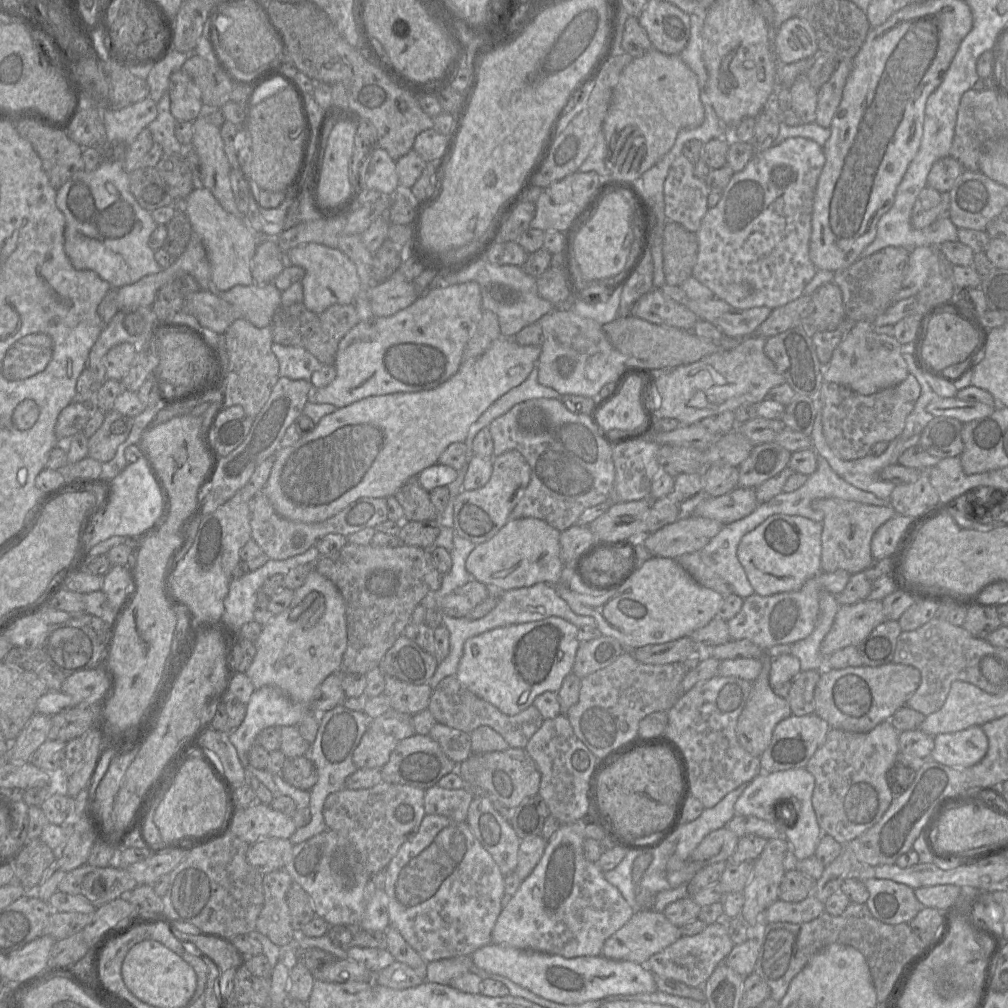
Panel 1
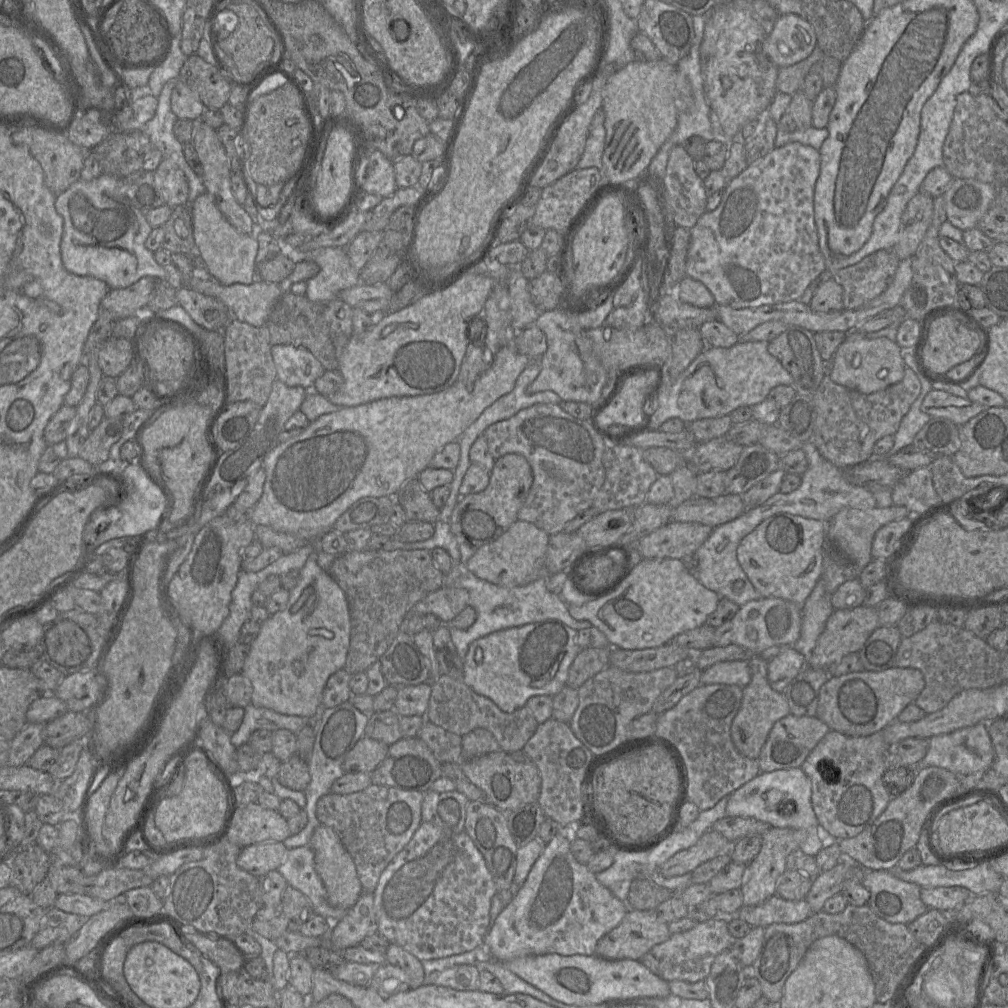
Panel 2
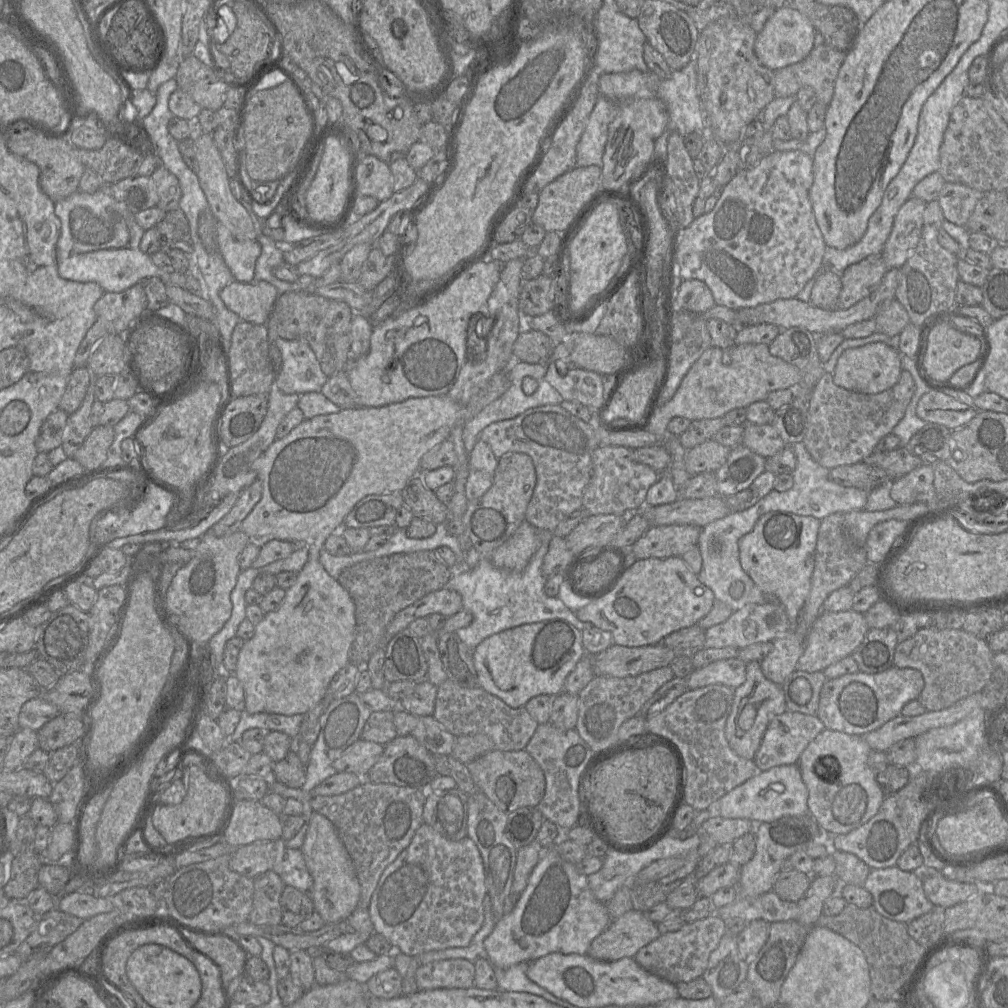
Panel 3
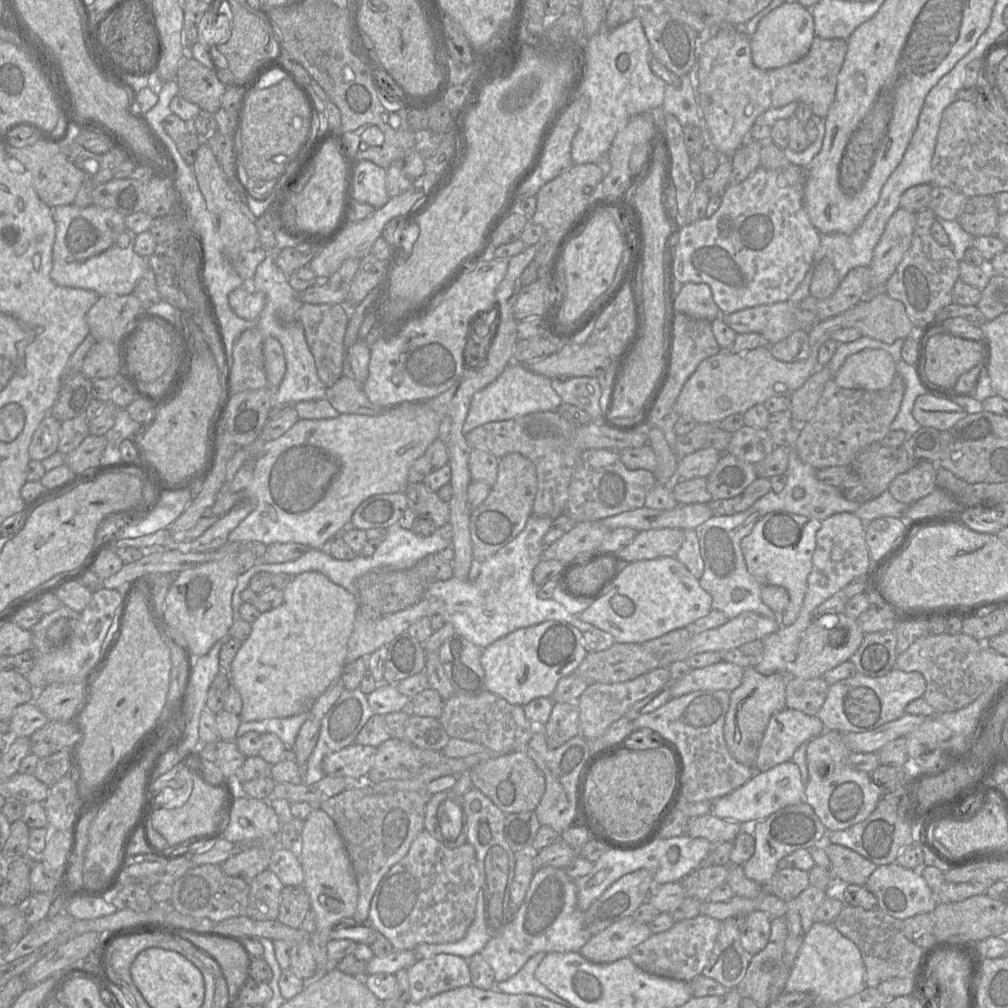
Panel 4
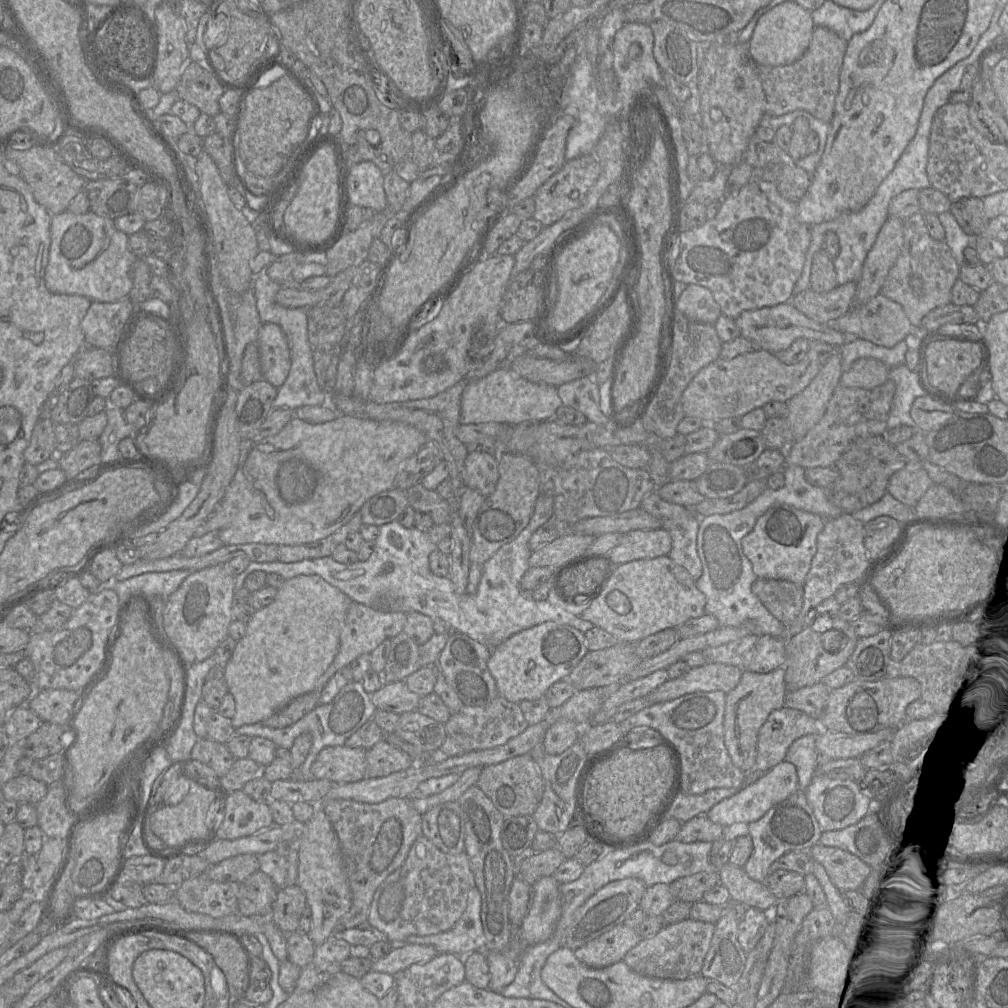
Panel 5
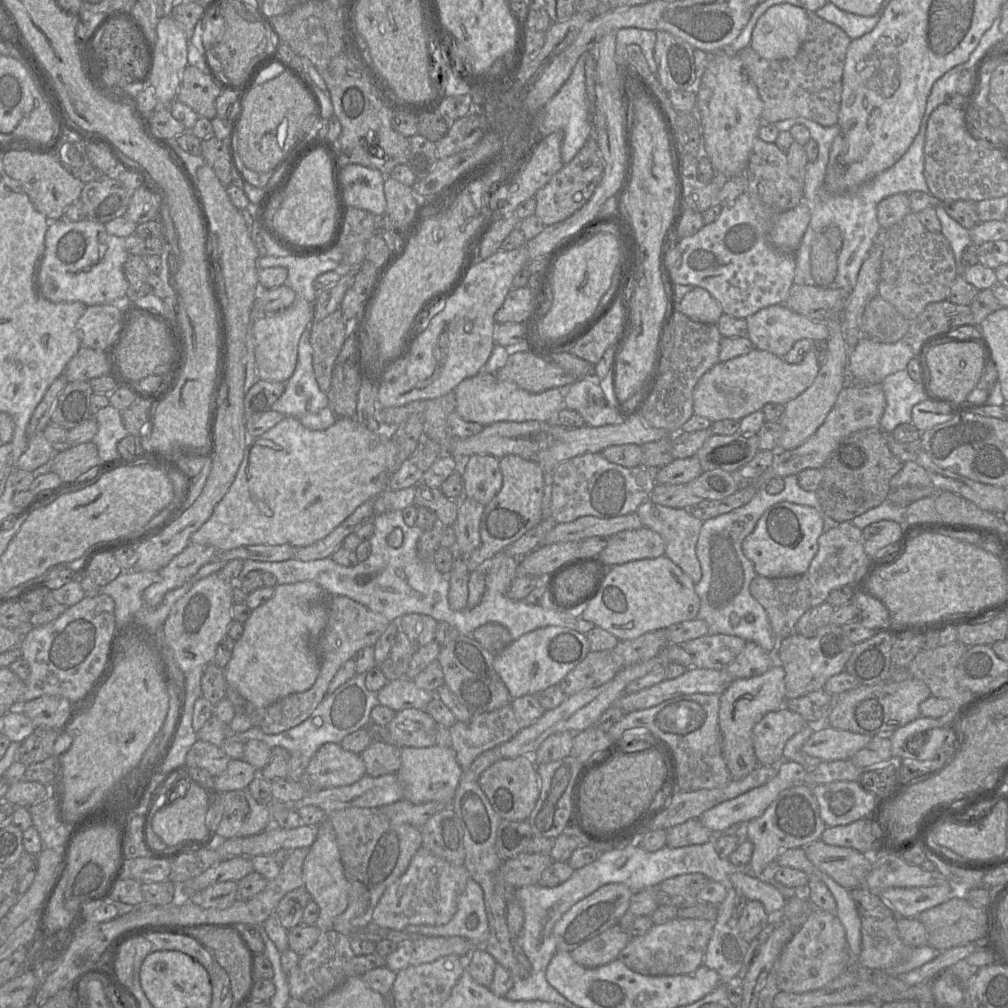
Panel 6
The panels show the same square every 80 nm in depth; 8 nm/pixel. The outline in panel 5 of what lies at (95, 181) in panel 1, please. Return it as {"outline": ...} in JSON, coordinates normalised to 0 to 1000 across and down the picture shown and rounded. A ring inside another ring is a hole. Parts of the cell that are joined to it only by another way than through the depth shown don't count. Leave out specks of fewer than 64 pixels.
{"outline":[[[65,208],[52,213],[45,284],[54,292],[79,293],[91,300],[115,300],[127,296],[135,257],[128,248],[128,234],[115,227],[113,217],[90,209],[75,213]]]}

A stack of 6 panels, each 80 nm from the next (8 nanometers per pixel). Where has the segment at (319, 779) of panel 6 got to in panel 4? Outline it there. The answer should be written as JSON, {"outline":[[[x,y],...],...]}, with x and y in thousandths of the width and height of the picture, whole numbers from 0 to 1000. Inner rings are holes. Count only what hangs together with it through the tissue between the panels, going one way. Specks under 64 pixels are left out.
{"outline":[[[349,737],[321,751],[319,764],[323,770],[343,771],[349,777],[362,775],[374,742]]]}

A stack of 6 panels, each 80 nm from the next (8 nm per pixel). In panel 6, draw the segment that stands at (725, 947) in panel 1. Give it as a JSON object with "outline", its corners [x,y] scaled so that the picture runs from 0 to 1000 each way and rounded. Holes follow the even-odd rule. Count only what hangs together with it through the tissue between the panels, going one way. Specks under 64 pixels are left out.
{"outline":[[[671,910],[659,917],[649,917],[641,927],[626,930],[612,952],[637,967],[684,966],[697,956],[707,922],[708,915],[703,912]]]}

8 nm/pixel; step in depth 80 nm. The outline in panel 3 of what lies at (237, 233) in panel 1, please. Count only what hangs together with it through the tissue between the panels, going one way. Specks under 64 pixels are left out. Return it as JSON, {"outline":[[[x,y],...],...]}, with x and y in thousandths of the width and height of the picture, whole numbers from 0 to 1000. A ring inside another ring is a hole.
{"outline":[[[207,208],[196,219],[196,232],[206,251],[218,250],[234,279],[252,279],[254,258],[259,252],[255,238],[235,237]]]}

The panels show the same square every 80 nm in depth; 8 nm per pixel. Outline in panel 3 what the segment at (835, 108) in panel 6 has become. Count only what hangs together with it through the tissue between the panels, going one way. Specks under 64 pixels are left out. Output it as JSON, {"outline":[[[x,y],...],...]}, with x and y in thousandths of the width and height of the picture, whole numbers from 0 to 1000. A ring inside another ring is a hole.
{"outline":[[[818,44],[808,46],[798,60],[768,70],[768,95],[790,95],[795,87],[806,86],[810,101],[822,104],[838,57],[839,52]]]}

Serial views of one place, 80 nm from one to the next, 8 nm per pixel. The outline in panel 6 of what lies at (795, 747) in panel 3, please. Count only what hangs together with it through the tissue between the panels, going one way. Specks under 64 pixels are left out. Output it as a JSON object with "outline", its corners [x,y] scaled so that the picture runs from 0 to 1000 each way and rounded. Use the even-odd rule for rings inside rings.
{"outline":[[[776,700],[762,706],[747,722],[746,735],[753,759],[772,759],[781,735],[802,716],[791,706]]]}

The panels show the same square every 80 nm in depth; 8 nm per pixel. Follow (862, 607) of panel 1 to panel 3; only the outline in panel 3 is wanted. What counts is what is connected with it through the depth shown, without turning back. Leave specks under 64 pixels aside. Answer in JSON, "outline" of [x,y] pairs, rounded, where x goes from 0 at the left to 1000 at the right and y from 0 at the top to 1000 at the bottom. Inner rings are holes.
{"outline":[[[847,605],[815,606],[805,621],[798,637],[798,646],[791,658],[791,665],[799,667],[817,666],[821,661],[842,651],[855,638],[862,626],[857,608]]]}

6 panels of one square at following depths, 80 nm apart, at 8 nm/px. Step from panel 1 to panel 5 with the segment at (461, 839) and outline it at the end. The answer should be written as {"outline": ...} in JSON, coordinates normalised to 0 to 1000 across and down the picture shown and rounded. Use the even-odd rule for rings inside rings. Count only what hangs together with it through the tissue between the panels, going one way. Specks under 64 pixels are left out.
{"outline":[[[421,828],[408,839],[401,856],[373,882],[365,917],[384,928],[390,940],[408,928],[426,929],[446,923],[463,900],[464,887],[472,880],[461,844],[443,847]]]}

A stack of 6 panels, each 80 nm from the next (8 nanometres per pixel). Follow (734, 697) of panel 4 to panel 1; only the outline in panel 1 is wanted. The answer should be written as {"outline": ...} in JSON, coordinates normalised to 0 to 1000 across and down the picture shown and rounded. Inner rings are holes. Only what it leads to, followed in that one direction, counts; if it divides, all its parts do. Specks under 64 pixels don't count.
{"outline":[[[759,648],[753,654],[756,658],[755,667],[746,678],[746,685],[730,719],[730,729],[734,739],[751,751],[754,751],[762,741],[770,719],[786,708],[781,692],[770,689],[764,681],[763,670],[767,654]]]}

